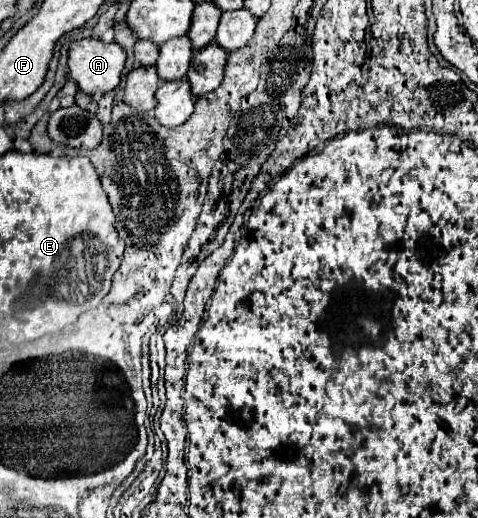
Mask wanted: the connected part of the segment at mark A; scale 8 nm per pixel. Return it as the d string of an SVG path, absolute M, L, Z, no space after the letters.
M81 38L69 46L69 76L85 94L105 94L121 82L127 54L117 44Z

